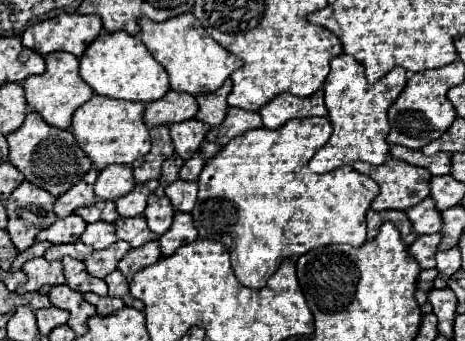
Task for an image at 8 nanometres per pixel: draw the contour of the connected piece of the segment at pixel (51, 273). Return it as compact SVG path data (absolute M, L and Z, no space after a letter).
M32 258L32 260L24 262L22 270L24 270L24 274L28 276L28 282L22 284L22 286L18 286L16 292L20 292L20 294L38 290L38 288L44 286L44 284L56 286L56 284L62 284L62 282L64 282L62 262L60 262L60 260L48 262L46 258Z

